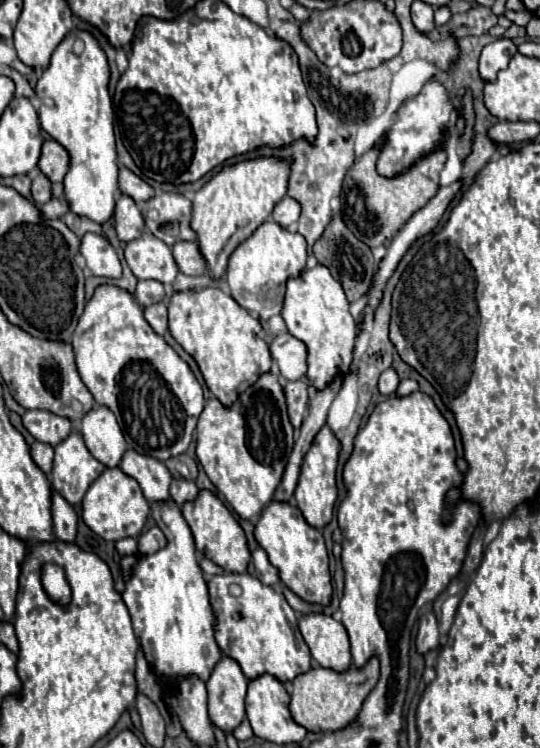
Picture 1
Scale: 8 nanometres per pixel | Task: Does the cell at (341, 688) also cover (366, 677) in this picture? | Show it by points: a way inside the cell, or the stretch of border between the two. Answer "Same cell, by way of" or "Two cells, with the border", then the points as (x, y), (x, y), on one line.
Same cell, by way of (349, 677)

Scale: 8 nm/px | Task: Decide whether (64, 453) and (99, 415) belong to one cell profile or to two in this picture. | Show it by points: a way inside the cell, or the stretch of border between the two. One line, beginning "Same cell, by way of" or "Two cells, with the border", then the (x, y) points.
Two cells, with the border (77, 428), (82, 434), (88, 451), (98, 461), (106, 465), (107, 468)

